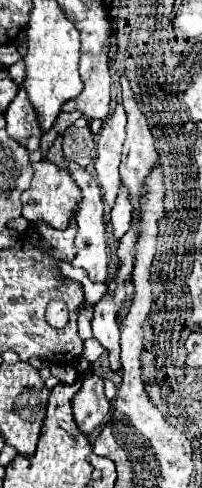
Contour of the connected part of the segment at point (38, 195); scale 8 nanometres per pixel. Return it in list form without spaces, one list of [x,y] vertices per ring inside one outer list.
[[[47,159],[33,163],[33,169],[35,169],[35,177],[31,181],[31,187],[27,191],[23,191],[23,195],[21,195],[23,217],[31,223],[45,221],[49,227],[55,227],[55,229],[69,227],[69,221],[77,213],[79,201],[81,201],[81,191],[77,187],[77,183],[71,179],[69,171],[55,167]]]

